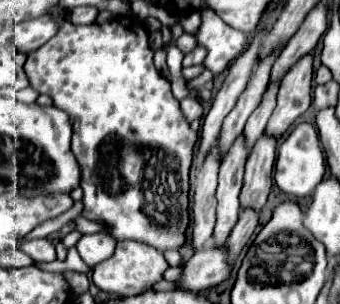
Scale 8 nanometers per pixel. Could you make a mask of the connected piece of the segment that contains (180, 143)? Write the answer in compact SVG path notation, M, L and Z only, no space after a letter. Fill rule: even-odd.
M123 16L113 18L111 22L105 24L87 24L87 26L75 26L67 20L63 28L41 48L35 52L29 52L27 62L25 62L25 72L29 76L31 88L35 88L39 94L47 94L53 98L53 104L57 108L63 108L71 116L71 126L73 126L73 138L71 138L71 150L79 162L81 168L81 188L83 188L83 216L93 222L107 224L109 230L103 230L111 234L115 240L137 240L143 244L149 244L157 248L159 252L165 250L179 250L185 240L187 240L187 228L189 228L189 170L193 162L193 152L199 140L199 134L189 128L187 118L183 116L179 108L179 100L171 94L169 82L159 74L159 70L153 64L153 50L149 48L149 30L143 28L139 20L133 16L127 16L127 22Z

